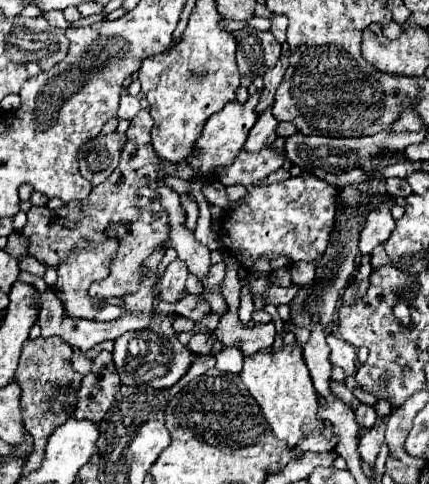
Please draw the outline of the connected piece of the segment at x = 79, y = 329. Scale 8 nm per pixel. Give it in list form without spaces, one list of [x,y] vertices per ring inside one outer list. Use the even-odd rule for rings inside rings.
[[[21,272],[19,274],[19,280],[27,280],[29,284],[37,284],[39,292],[43,292],[43,300],[41,300],[41,310],[39,310],[39,326],[41,326],[41,336],[57,336],[61,340],[67,340],[67,344],[71,348],[79,348],[81,352],[87,352],[89,348],[93,348],[95,344],[99,342],[105,342],[105,340],[115,340],[119,338],[121,334],[125,334],[127,330],[139,330],[139,328],[145,328],[153,316],[153,312],[145,318],[139,318],[139,316],[121,316],[113,322],[93,322],[93,320],[85,320],[85,318],[73,318],[65,312],[63,304],[59,302],[57,296],[51,296],[51,292],[47,292],[47,284],[43,278],[39,276],[33,276],[29,272]]]

